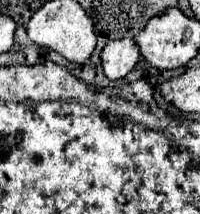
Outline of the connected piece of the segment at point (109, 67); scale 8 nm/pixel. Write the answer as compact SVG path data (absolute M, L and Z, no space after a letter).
M112 39L104 45L100 59L108 79L124 79L140 61L140 51L132 39Z

